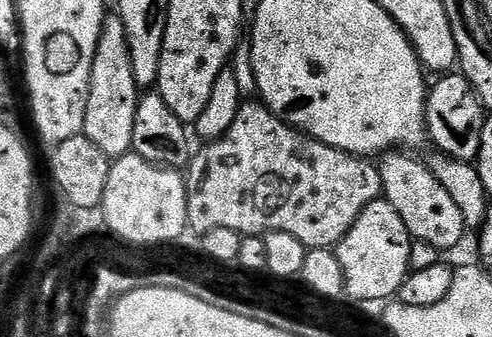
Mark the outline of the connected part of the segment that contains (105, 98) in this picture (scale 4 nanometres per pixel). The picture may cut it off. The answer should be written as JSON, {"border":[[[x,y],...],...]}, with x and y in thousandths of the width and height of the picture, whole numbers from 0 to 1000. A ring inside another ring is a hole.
{"border":[[[217,50],[203,95],[203,131],[195,131],[187,178],[185,249],[179,261],[179,309],[171,344],[171,392],[195,439],[211,448],[228,475],[266,454],[268,380],[276,368],[276,320],[285,261],[276,226],[268,226],[268,154],[260,142],[260,95],[252,95],[252,59]]]}

